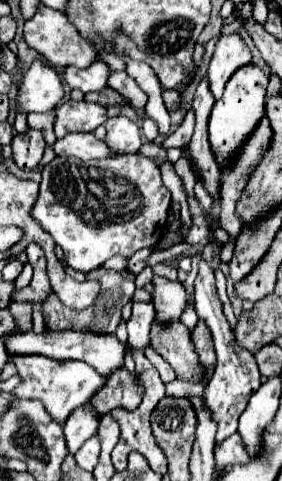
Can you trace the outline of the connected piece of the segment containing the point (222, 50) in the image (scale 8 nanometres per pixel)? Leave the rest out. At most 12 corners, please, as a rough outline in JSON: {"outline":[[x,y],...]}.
{"outline":[[236,34],[220,36],[208,66],[216,100],[238,68],[250,64],[250,50]]}

